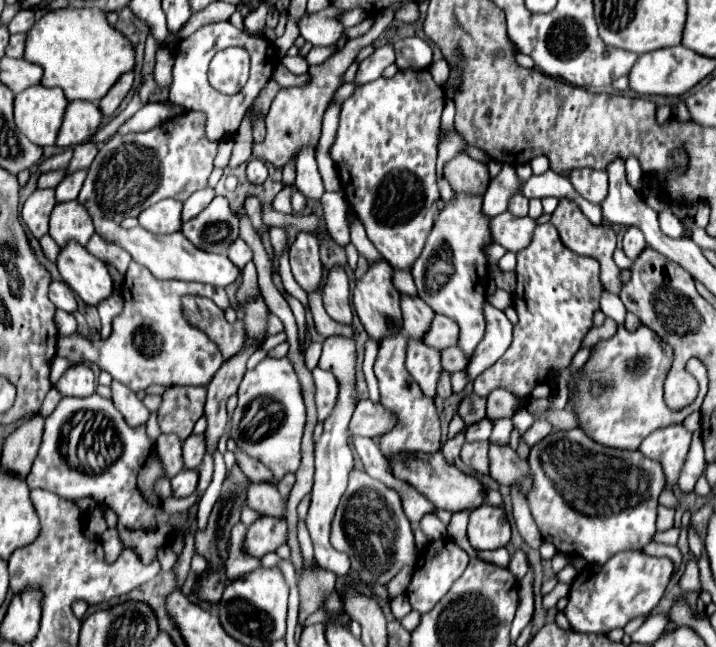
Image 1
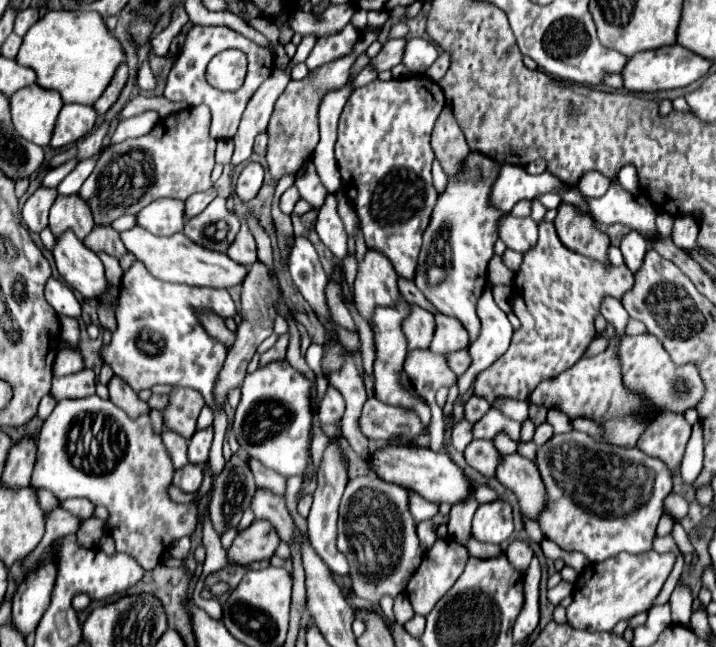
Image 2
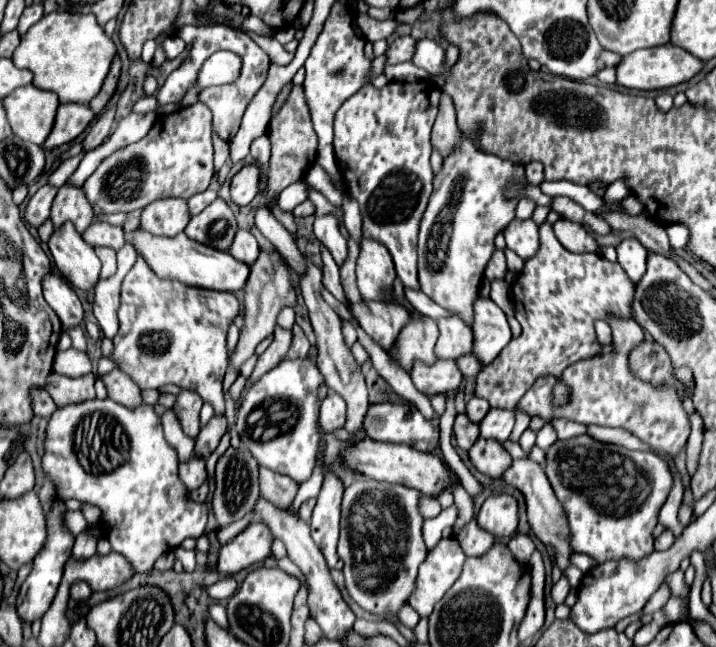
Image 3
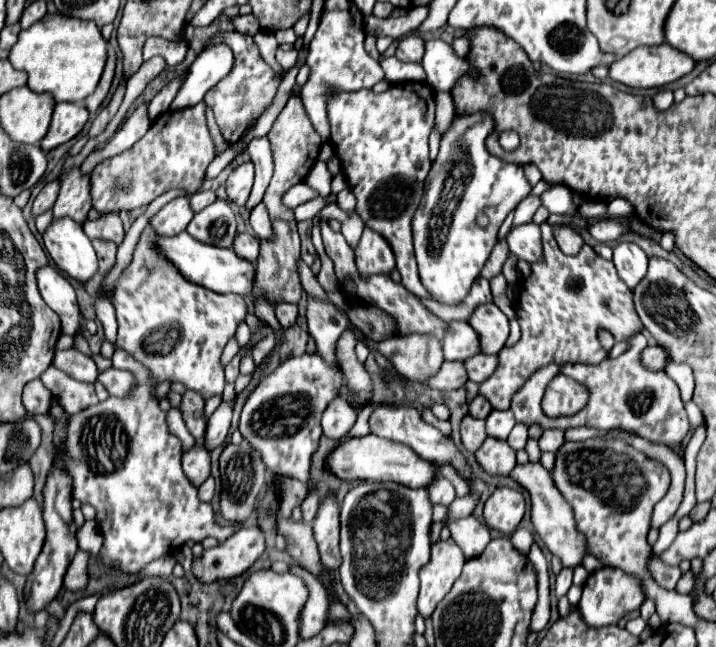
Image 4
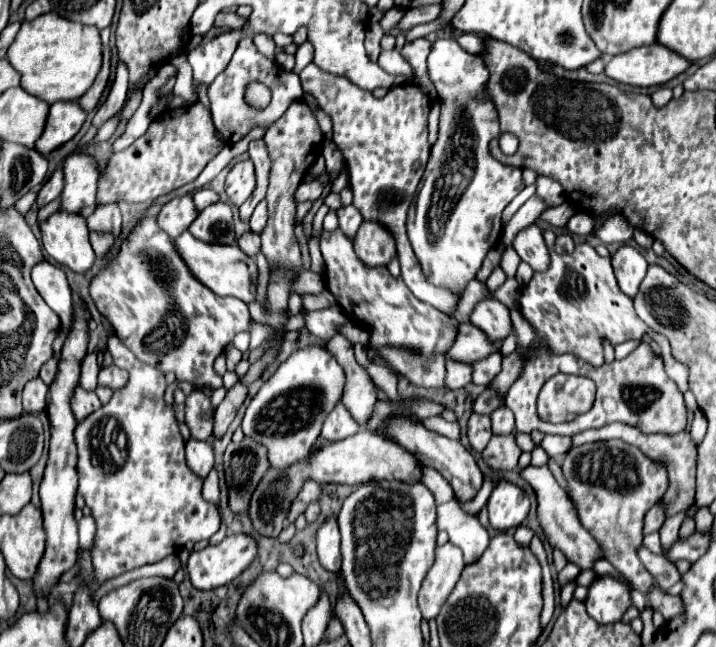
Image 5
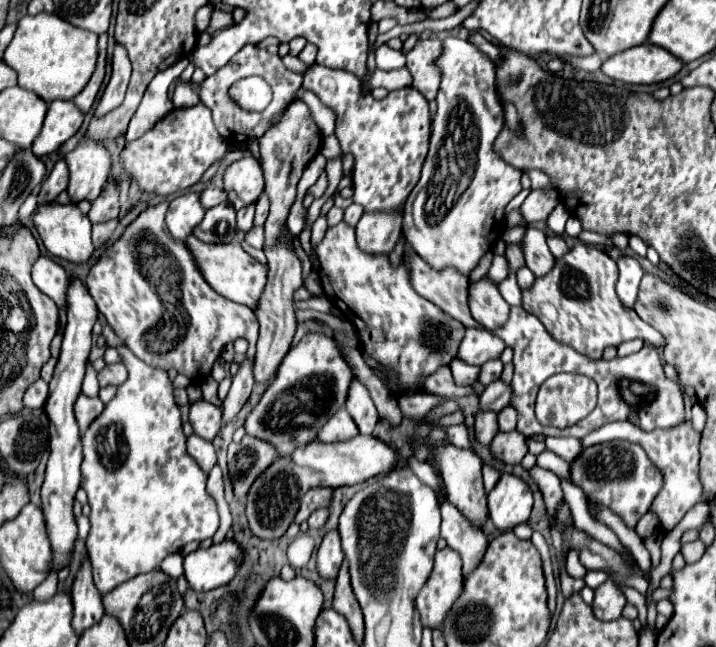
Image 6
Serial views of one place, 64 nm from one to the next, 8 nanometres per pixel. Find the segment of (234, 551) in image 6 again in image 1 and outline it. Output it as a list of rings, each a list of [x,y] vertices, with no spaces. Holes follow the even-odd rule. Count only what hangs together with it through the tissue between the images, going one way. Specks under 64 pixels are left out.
[[[258,518],[248,530],[242,544],[242,550],[254,558],[262,558],[268,552],[276,552],[278,546],[286,544],[288,526],[286,520],[280,518]]]

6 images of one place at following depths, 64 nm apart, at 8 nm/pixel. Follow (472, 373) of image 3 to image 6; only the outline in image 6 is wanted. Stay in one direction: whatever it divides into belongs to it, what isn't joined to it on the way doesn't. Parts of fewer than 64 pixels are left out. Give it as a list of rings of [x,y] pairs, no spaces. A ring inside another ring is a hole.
[[[490,360],[488,364],[484,364],[484,366],[482,366],[478,382],[480,382],[482,386],[488,386],[490,382],[494,382],[494,380],[498,380],[498,378],[500,378],[502,368],[504,368],[504,366],[502,366],[502,362],[500,362],[500,360]]]

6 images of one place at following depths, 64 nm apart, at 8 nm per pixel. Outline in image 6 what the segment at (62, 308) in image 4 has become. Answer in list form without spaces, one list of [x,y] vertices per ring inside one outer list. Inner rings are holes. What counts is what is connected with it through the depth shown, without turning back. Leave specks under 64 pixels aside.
[[[40,256],[34,262],[32,268],[32,280],[34,284],[48,296],[52,296],[52,300],[56,302],[58,308],[66,306],[66,290],[68,290],[68,274],[66,270],[54,262],[48,256]]]

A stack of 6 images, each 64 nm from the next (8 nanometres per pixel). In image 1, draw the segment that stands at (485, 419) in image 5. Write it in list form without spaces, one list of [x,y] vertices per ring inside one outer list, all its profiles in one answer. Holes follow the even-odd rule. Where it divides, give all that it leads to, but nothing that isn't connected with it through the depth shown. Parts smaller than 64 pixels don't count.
[[[464,426],[464,430],[462,432],[458,432],[454,438],[450,438],[446,444],[444,444],[444,448],[442,448],[442,454],[446,456],[446,460],[452,464],[454,462],[454,458],[460,454],[460,448],[464,446],[464,432],[466,432],[466,426]]]

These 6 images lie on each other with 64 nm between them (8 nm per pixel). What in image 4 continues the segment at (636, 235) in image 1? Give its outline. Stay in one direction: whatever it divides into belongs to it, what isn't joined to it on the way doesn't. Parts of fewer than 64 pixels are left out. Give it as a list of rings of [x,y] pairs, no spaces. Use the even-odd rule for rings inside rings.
[[[620,242],[614,248],[614,258],[612,258],[616,272],[620,276],[620,280],[624,280],[624,284],[634,290],[636,284],[646,276],[646,268],[648,268],[648,256],[644,254],[644,250],[632,242]]]

